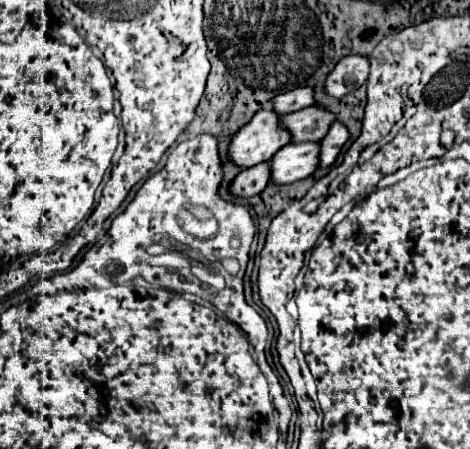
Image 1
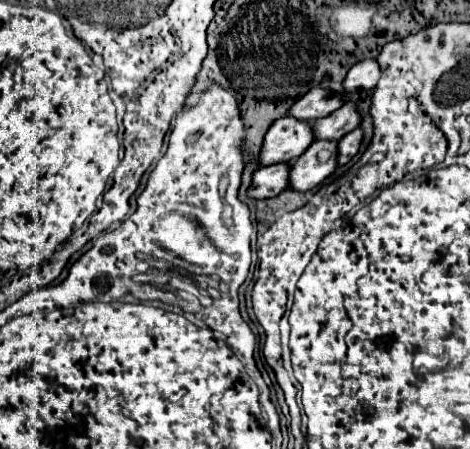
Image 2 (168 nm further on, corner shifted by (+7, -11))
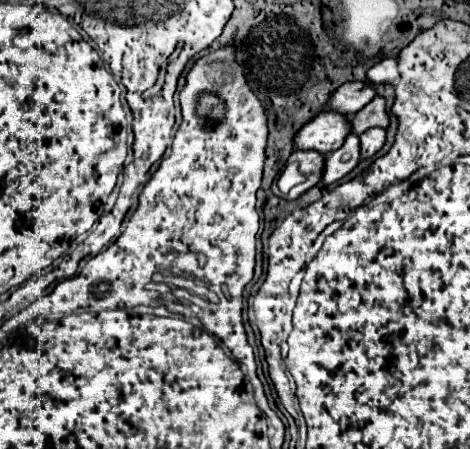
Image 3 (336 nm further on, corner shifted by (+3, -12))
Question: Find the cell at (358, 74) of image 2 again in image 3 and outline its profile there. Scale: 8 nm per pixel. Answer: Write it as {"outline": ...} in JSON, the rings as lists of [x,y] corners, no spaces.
{"outline":[[[394,58],[374,64],[366,74],[366,80],[370,84],[392,84],[396,78],[398,78],[398,66]]]}

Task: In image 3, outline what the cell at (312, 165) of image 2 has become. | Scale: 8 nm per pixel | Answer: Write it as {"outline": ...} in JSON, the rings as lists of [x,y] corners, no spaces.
{"outline":[[[350,134],[344,144],[324,156],[324,170],[322,170],[322,184],[334,184],[342,176],[346,176],[356,164],[360,162],[360,140],[356,134]]]}

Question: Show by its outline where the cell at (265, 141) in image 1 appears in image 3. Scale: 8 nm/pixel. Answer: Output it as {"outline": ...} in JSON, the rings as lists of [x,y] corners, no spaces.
{"outline":[[[324,110],[322,114],[308,120],[294,134],[294,150],[316,150],[320,154],[328,154],[340,148],[340,144],[348,134],[350,124],[346,116]]]}

